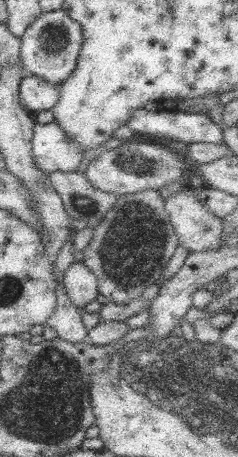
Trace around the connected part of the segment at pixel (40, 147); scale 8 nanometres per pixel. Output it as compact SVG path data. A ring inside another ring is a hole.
M55 121L47 124L35 123L31 152L35 166L47 175L57 170L75 172L85 159L85 152Z

